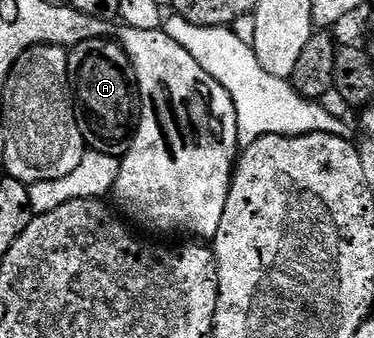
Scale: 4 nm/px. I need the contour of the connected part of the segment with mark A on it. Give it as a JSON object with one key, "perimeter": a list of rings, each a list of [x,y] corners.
{"perimeter":[[[115,39],[87,40],[76,45],[68,54],[68,79],[72,82],[72,94],[76,101],[76,117],[82,130],[85,145],[93,152],[107,156],[124,157],[136,137],[140,125],[140,87],[130,58]]]}

